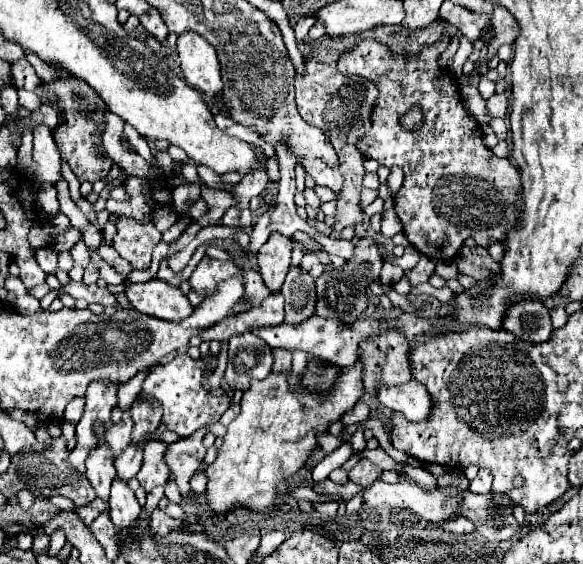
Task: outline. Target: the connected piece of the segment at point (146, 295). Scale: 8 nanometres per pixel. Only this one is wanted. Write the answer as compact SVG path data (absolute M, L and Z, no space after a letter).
M125 280L123 286L125 298L141 314L149 314L169 322L179 322L181 318L193 312L193 306L189 304L187 296L181 294L177 286L169 286L163 280L149 280L143 284L133 284Z

